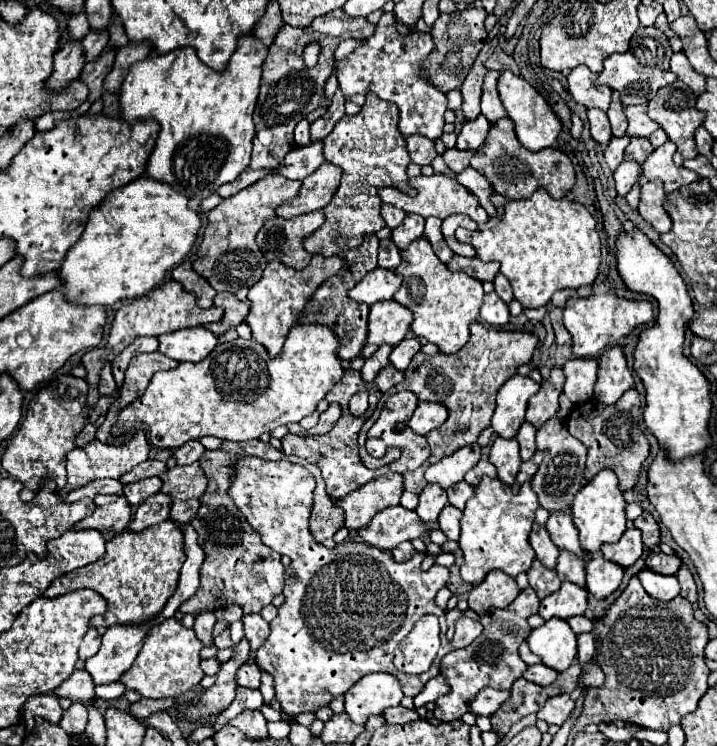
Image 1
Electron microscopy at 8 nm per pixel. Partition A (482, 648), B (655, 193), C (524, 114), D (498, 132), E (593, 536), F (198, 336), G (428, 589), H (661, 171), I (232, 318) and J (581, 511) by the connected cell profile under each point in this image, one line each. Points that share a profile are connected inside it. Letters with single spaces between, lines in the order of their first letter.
A
B
C
D
E J
F
G
H
I

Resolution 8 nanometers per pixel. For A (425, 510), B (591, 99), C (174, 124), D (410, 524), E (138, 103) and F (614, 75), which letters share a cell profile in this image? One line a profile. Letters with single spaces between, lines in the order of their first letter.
A
B
C E
D
F

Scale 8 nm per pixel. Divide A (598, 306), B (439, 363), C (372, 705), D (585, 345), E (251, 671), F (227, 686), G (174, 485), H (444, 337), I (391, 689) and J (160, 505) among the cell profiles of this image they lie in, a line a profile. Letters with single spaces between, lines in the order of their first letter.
A D
B
C I
E
F
G
H
J

